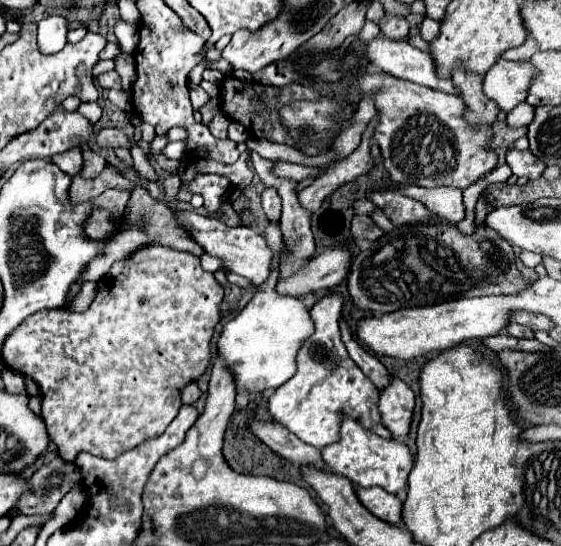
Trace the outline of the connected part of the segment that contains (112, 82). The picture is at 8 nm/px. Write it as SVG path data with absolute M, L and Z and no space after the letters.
M108 71L108 73L102 73L96 77L96 83L102 87L102 89L120 89L120 77L116 71Z

